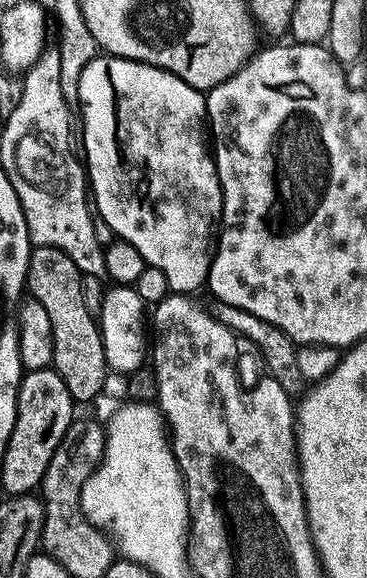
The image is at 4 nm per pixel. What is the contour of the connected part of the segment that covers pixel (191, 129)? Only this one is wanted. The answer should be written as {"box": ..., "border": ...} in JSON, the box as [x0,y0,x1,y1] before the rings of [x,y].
{"box":[78,55,224,295],"border":[[[98,55],[90,63],[86,63],[86,67],[82,71],[82,79],[78,79],[78,99],[80,104],[78,106],[78,113],[80,112],[84,116],[84,153],[82,149],[82,157],[86,162],[86,181],[90,186],[91,196],[94,198],[94,209],[98,214],[99,220],[109,225],[113,229],[115,236],[119,240],[131,243],[133,247],[138,247],[138,255],[142,255],[145,266],[152,266],[162,271],[166,275],[166,283],[168,284],[169,290],[172,293],[182,293],[185,295],[195,294],[195,289],[203,290],[208,280],[208,272],[212,266],[212,255],[214,252],[214,246],[218,240],[218,226],[222,221],[222,214],[224,211],[224,196],[222,195],[222,187],[220,186],[220,180],[218,179],[218,171],[216,170],[216,159],[215,156],[210,152],[210,141],[206,136],[206,97],[203,92],[194,87],[190,87],[190,83],[186,83],[182,79],[178,79],[178,75],[174,75],[170,71],[160,69],[158,66],[150,66],[146,62],[136,62],[126,59],[125,57],[113,57],[109,55]]]}

